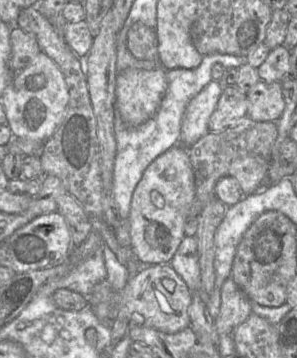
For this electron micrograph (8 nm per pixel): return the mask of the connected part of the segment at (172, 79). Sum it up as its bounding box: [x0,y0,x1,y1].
[112,53,245,220]

